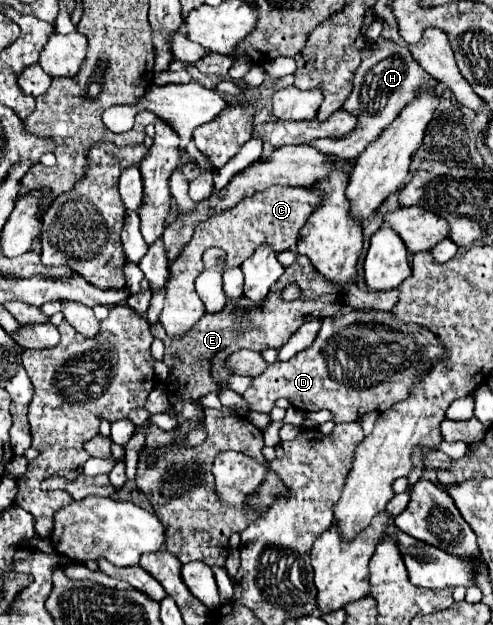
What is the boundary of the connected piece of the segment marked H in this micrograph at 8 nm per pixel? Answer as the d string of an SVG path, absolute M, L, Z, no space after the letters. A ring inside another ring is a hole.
M386 38L368 40L362 50L362 64L354 74L352 94L344 104L344 110L352 112L358 118L358 126L348 136L328 138L328 140L318 138L308 142L308 146L316 148L320 154L328 156L330 160L356 160L360 152L372 140L376 140L376 136L380 136L380 132L396 118L396 112L400 112L400 108L408 104L408 100L416 98L416 88L420 84L436 86L438 82L432 76L428 76L428 72L424 72L420 64L416 64L408 48L402 48ZM370 72L372 72L372 80L370 80Z

